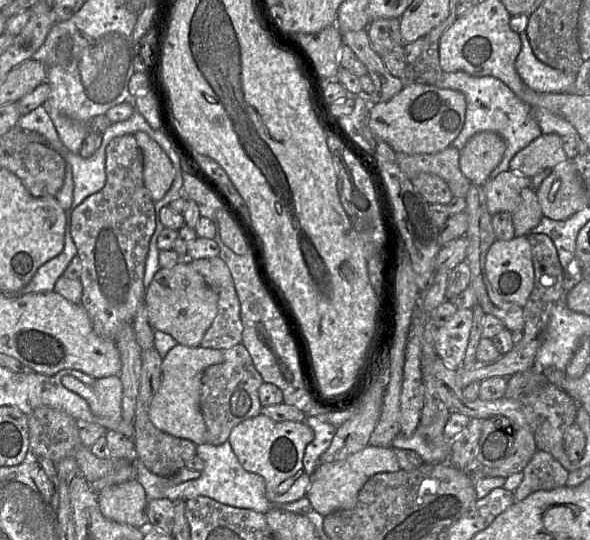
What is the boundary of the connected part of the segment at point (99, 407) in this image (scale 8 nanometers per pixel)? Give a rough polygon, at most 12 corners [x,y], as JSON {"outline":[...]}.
{"outline":[[119,376],[62,385],[84,398],[94,415],[122,420]]}

